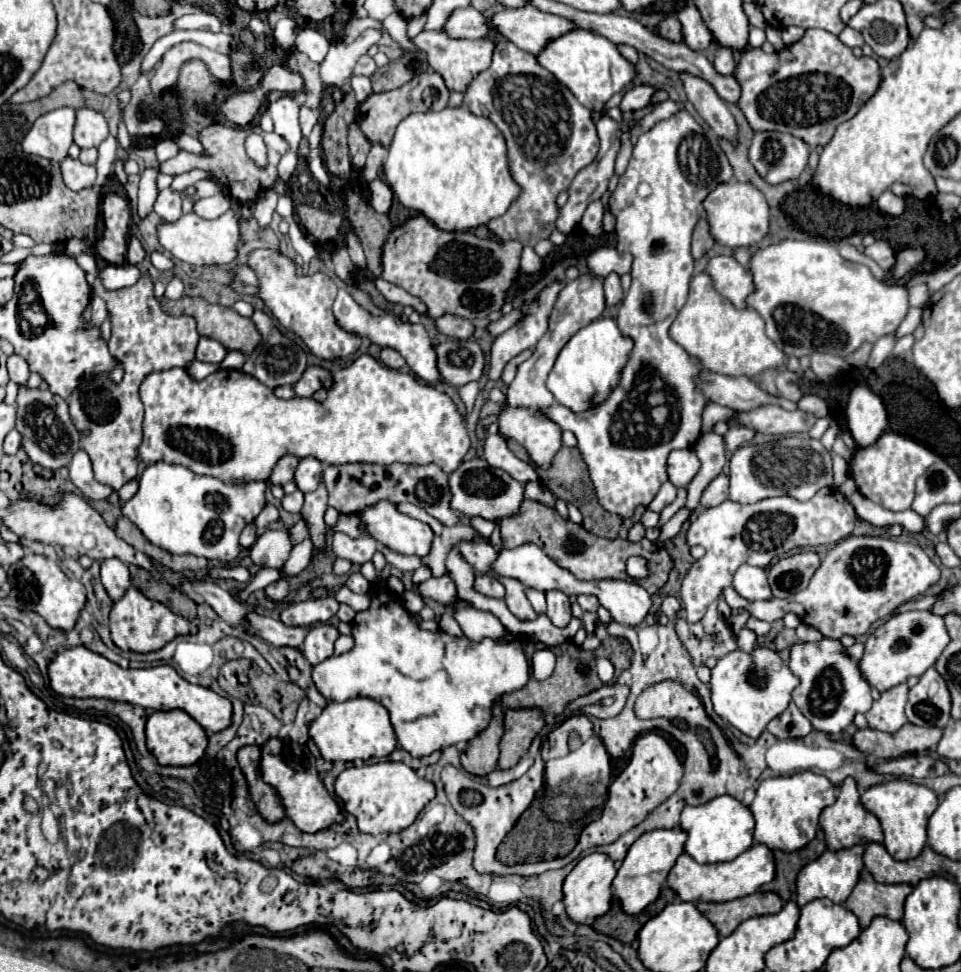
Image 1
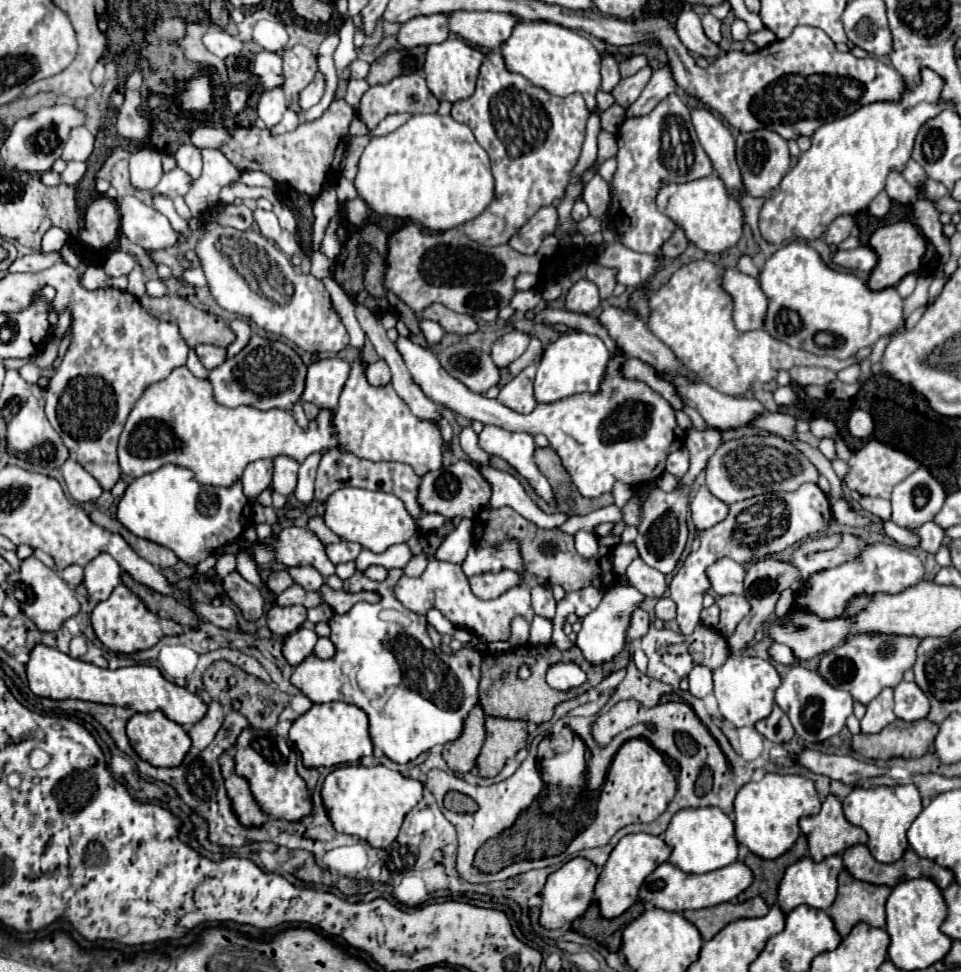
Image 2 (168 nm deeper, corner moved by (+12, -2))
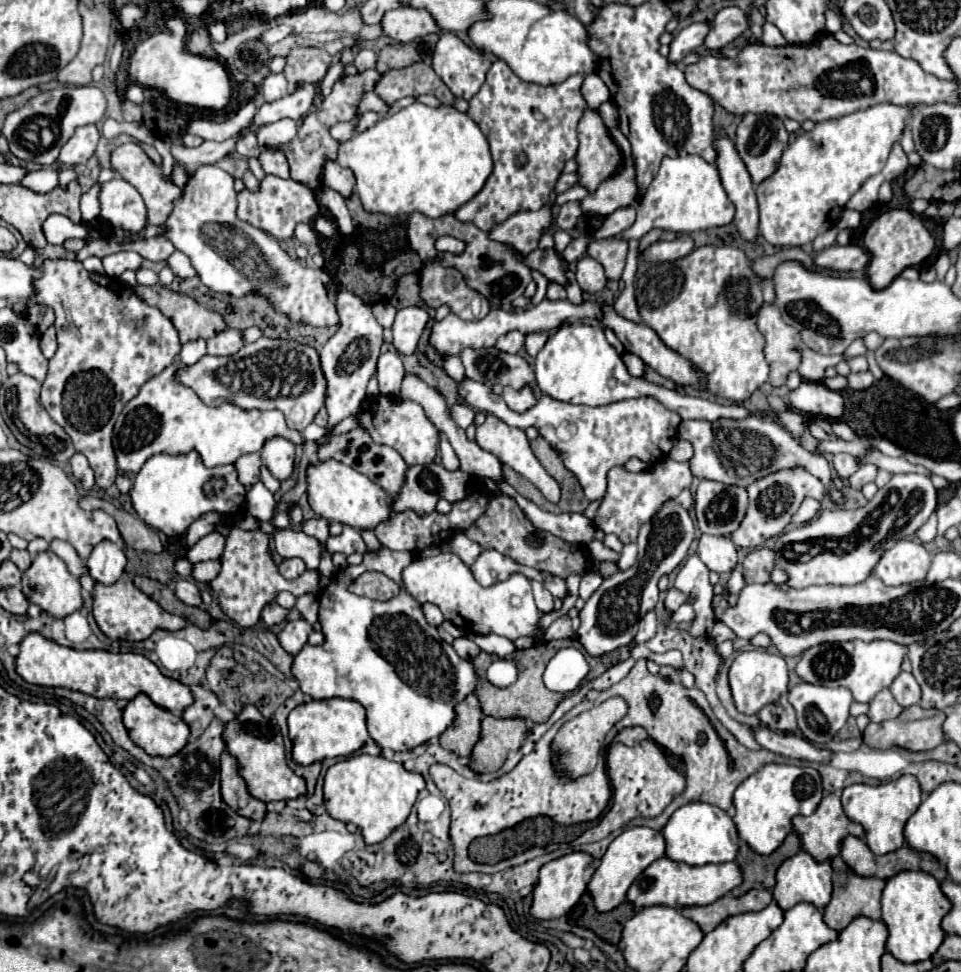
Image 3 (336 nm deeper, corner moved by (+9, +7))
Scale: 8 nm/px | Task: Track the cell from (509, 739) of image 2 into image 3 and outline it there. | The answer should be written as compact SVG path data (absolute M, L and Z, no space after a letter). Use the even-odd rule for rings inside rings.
M483 718L481 738L473 748L469 768L477 774L495 772L503 766L509 750L519 750L525 742L527 726L521 718Z

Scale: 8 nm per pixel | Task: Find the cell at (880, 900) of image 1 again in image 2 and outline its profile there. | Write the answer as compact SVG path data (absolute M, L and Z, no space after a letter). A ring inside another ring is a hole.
M848 871L838 875L838 897L830 907L836 931L846 937L856 923L868 923L872 927L886 925L886 899L892 889L884 885L872 885L854 879Z

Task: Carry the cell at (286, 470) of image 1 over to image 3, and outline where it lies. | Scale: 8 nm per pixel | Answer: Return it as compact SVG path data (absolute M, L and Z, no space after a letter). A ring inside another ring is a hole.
M257 452L245 454L235 462L237 474L239 474L239 482L245 488L251 488L253 484L259 482L259 466L261 466L261 456Z

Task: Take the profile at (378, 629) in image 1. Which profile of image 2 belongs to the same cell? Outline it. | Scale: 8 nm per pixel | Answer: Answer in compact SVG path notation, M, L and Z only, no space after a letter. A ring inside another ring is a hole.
M390 569L388 579L378 583L368 579L362 571L356 571L350 579L344 581L344 591L360 593L374 591L380 595L378 603L356 603L346 615L334 615L328 623L332 633L330 639L336 645L336 655L328 661L318 659L316 655L306 657L292 673L292 685L298 687L312 703L330 703L344 701L358 705L366 711L370 719L370 737L374 747L382 749L386 757L396 763L408 763L420 753L430 751L434 745L444 745L456 741L464 729L464 721L470 709L478 703L478 683L482 677L482 653L462 647L460 651L448 655L436 647L426 633L426 617L406 609L394 597L394 585L402 577L402 569Z

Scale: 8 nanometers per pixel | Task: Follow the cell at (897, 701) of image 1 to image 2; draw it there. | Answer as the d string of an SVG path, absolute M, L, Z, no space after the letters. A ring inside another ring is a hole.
M886 687L878 697L874 697L868 703L868 711L862 719L862 731L864 733L880 733L884 727L888 727L896 715L892 711L894 699L892 699L892 689Z

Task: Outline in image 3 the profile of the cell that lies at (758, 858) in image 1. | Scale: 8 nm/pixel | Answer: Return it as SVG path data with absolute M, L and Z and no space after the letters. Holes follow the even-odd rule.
M667 856L649 864L631 884L627 892L627 900L633 904L635 910L663 904L671 908L687 908L687 906L707 906L735 886L741 884L741 870L735 862L725 864L705 864L705 866L687 866L683 862L673 862Z

